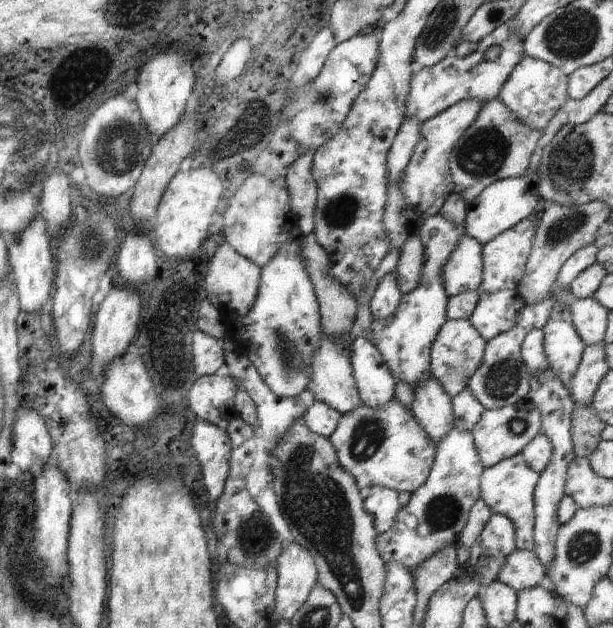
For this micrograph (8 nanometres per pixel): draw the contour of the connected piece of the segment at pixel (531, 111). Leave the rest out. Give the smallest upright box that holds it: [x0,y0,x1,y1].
[497,55,570,131]

